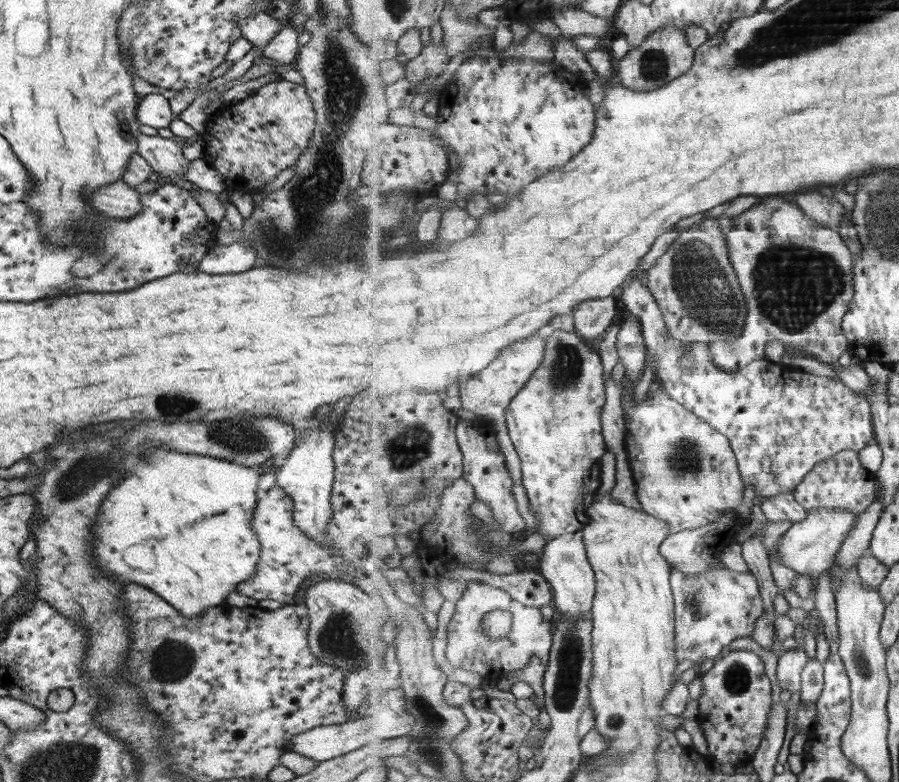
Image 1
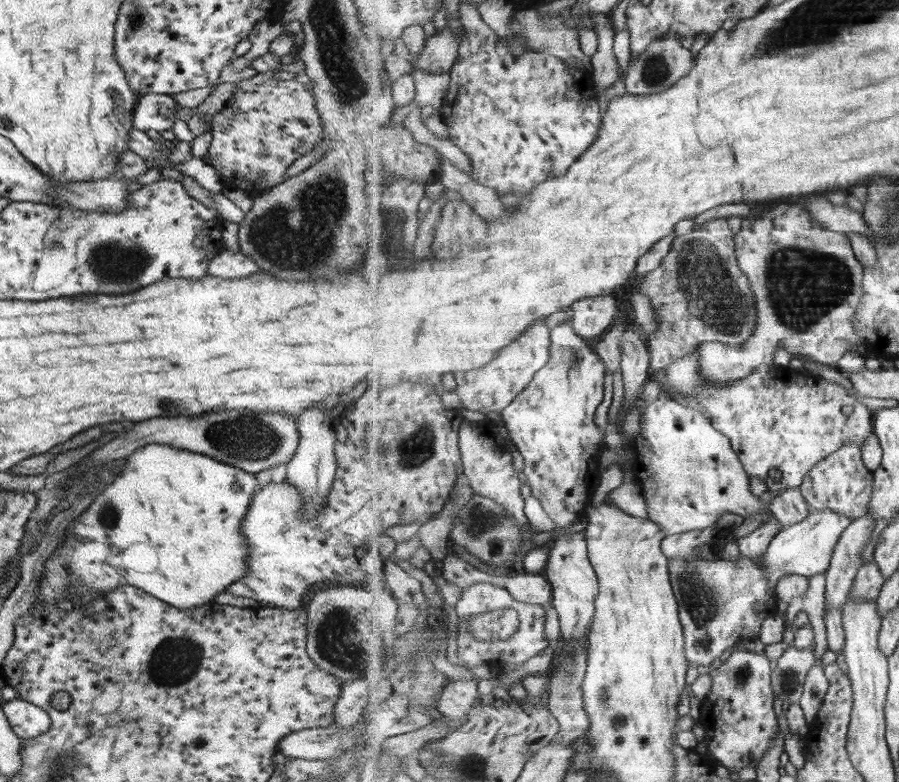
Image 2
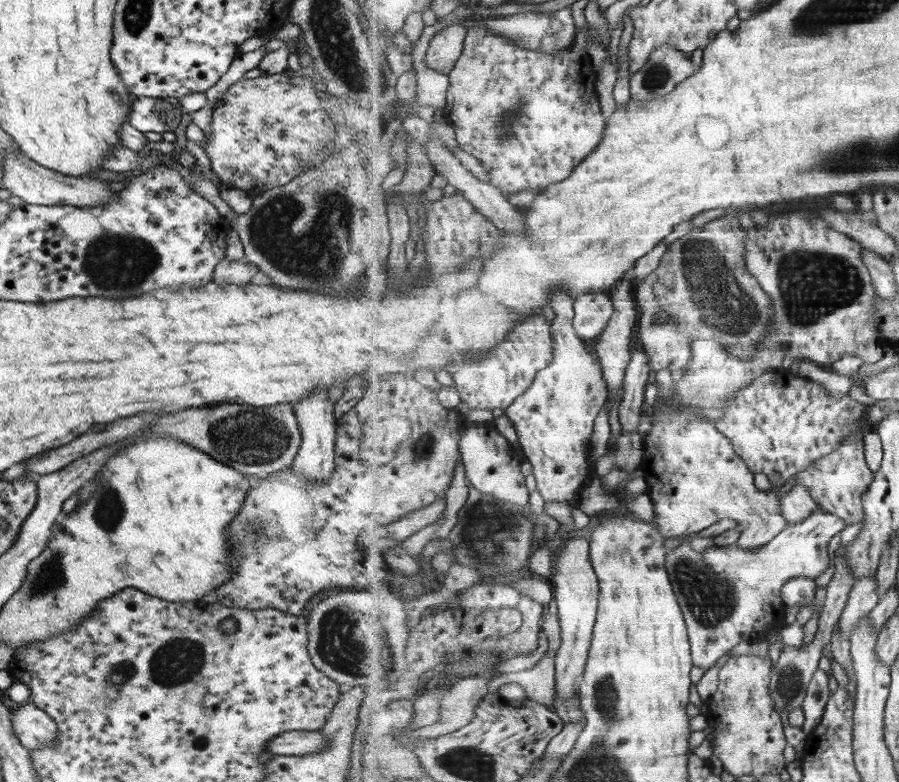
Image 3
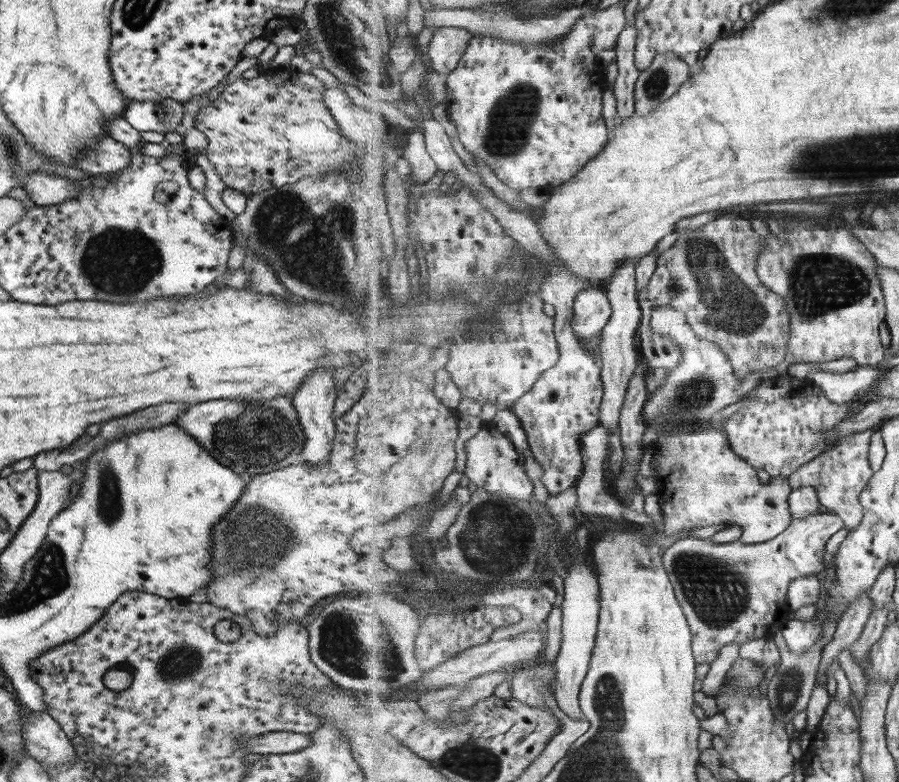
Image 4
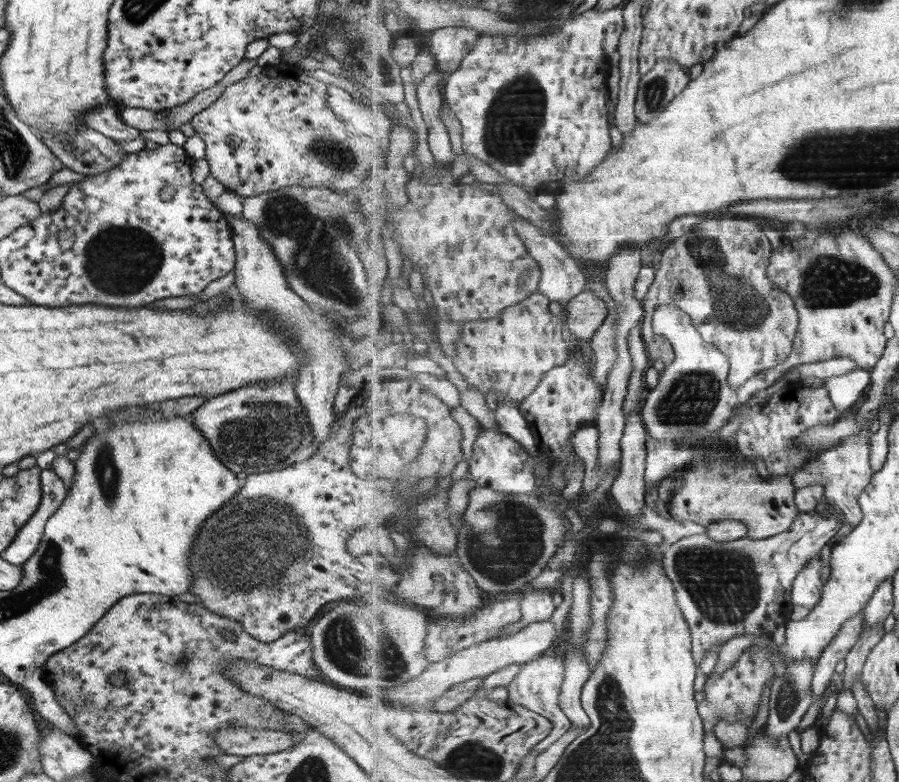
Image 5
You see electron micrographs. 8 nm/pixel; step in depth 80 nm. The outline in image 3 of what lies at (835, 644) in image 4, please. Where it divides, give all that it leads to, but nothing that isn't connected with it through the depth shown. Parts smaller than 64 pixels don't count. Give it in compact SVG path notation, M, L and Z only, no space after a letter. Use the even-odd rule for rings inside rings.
M876 574L857 579L838 624L841 635L845 639L851 638L855 629L858 628L860 620L870 614L879 604L880 598Z

